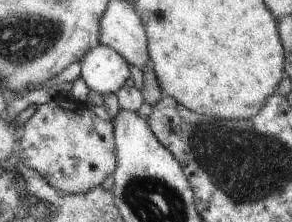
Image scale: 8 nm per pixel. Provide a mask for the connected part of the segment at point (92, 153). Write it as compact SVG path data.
M60 91L46 103L39 104L35 113L24 122L16 155L21 165L39 173L56 190L67 194L85 193L101 185L115 169L113 134L112 120L104 121L88 110L84 103L70 99Z

